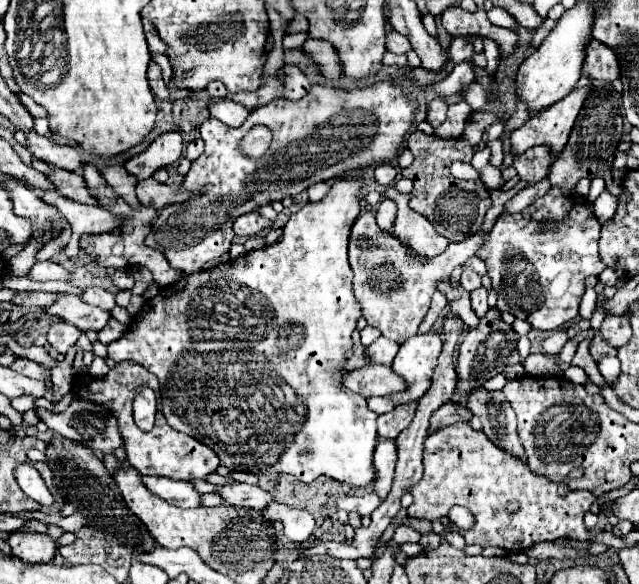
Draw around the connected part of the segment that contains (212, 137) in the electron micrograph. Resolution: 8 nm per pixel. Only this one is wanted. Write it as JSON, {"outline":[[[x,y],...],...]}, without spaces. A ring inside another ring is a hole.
{"outline":[[[383,80],[383,82],[377,82],[375,86],[369,86],[363,90],[351,90],[351,92],[333,88],[333,86],[311,86],[309,94],[297,102],[277,98],[267,106],[253,110],[241,128],[229,128],[215,118],[207,118],[201,124],[201,138],[205,142],[205,152],[193,162],[189,174],[183,178],[183,184],[181,184],[183,190],[197,192],[197,194],[193,194],[189,200],[181,204],[169,204],[161,208],[159,216],[153,220],[153,226],[145,244],[161,250],[173,268],[183,270],[185,274],[201,272],[209,260],[221,258],[225,252],[229,252],[233,238],[235,238],[233,222],[239,216],[255,212],[257,208],[265,204],[281,202],[287,196],[293,198],[301,194],[303,190],[307,190],[309,186],[317,182],[327,182],[339,174],[345,174],[363,166],[389,162],[401,148],[405,132],[411,128],[413,110],[415,108],[411,100],[401,92],[397,82]],[[257,124],[267,126],[273,134],[273,140],[271,140],[269,150],[261,158],[253,160],[241,152],[239,144],[243,136]]]}

